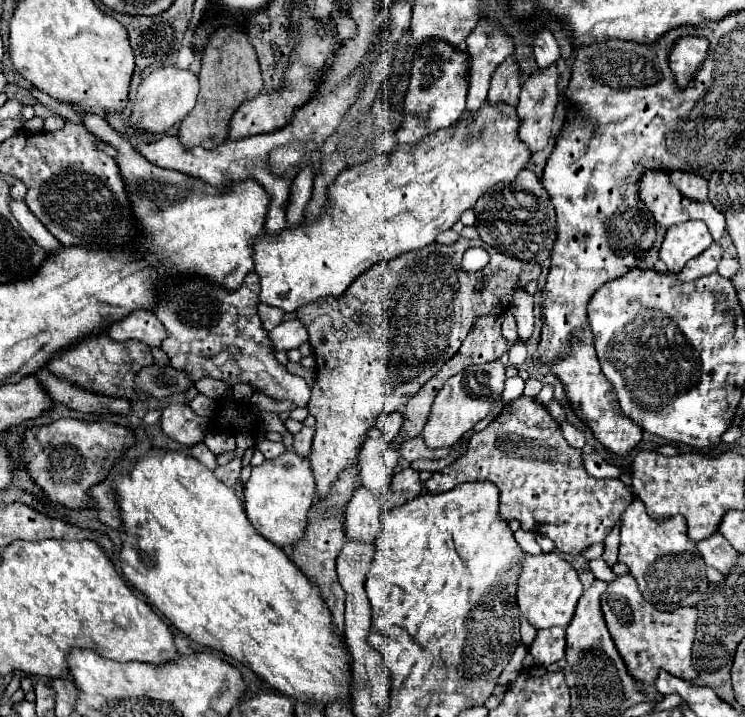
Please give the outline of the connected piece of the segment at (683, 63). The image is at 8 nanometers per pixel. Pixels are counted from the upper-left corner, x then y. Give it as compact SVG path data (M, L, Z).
M680 37L680 41L672 45L668 55L668 65L676 75L678 87L684 89L684 85L690 83L690 79L706 59L708 49L710 41L704 41L704 37Z

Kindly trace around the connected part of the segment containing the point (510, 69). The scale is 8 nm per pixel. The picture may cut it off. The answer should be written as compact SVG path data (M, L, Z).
M510 55L492 75L490 91L488 91L488 101L498 103L504 101L508 105L518 105L518 95L520 95L520 67L514 55Z

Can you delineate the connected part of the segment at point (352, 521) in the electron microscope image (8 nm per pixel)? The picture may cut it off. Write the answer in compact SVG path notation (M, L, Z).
M356 487L350 503L346 505L346 535L374 543L378 533L380 533L380 515L382 515L382 501L380 497L374 497L364 487Z

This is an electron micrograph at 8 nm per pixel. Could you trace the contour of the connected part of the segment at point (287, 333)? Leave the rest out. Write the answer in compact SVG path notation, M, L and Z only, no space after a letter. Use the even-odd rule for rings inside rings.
M294 319L290 323L280 323L278 327L274 327L268 333L268 337L270 337L270 343L272 343L274 351L298 349L302 343L308 341L308 333L298 319Z

